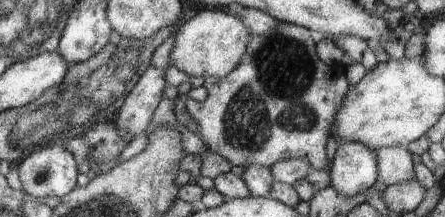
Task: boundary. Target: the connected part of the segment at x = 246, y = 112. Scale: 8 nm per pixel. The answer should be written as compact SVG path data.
M279 22L279 26L268 35L253 35L252 42L249 45L249 52L245 54L241 66L237 70L233 70L225 78L205 78L204 88L208 91L207 98L201 102L184 98L185 107L187 108L187 112L189 112L189 116L199 124L201 130L199 130L197 135L202 139L203 143L207 144L210 151L225 158L231 167L239 166L247 168L247 166L265 166L270 168L272 165L276 165L278 161L307 158L314 170L326 171L329 168L327 166L327 154L325 154L325 146L327 146L327 140L329 140L329 128L331 128L331 134L333 134L333 128L337 126L337 114L340 113L341 106L344 105L351 87L347 81L344 68L340 68L337 65L329 66L317 54L316 44L311 36L311 30L295 24Z

